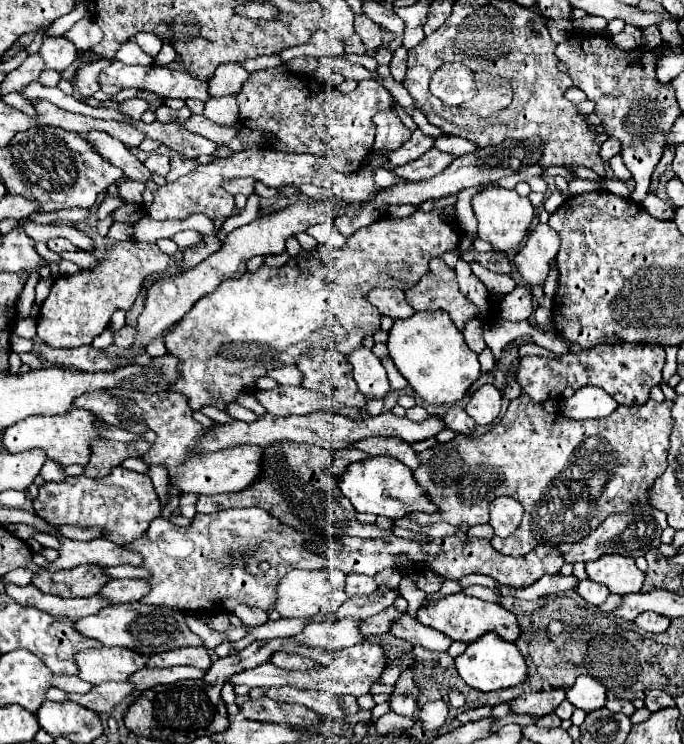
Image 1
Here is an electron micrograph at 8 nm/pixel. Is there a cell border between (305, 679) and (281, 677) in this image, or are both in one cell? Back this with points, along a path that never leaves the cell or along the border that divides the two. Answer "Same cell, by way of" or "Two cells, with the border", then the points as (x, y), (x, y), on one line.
Same cell, by way of (293, 679)

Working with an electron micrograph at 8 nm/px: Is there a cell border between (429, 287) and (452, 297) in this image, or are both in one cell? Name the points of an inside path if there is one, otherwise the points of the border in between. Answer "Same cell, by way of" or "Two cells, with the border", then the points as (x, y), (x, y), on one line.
Same cell, by way of (440, 292)

